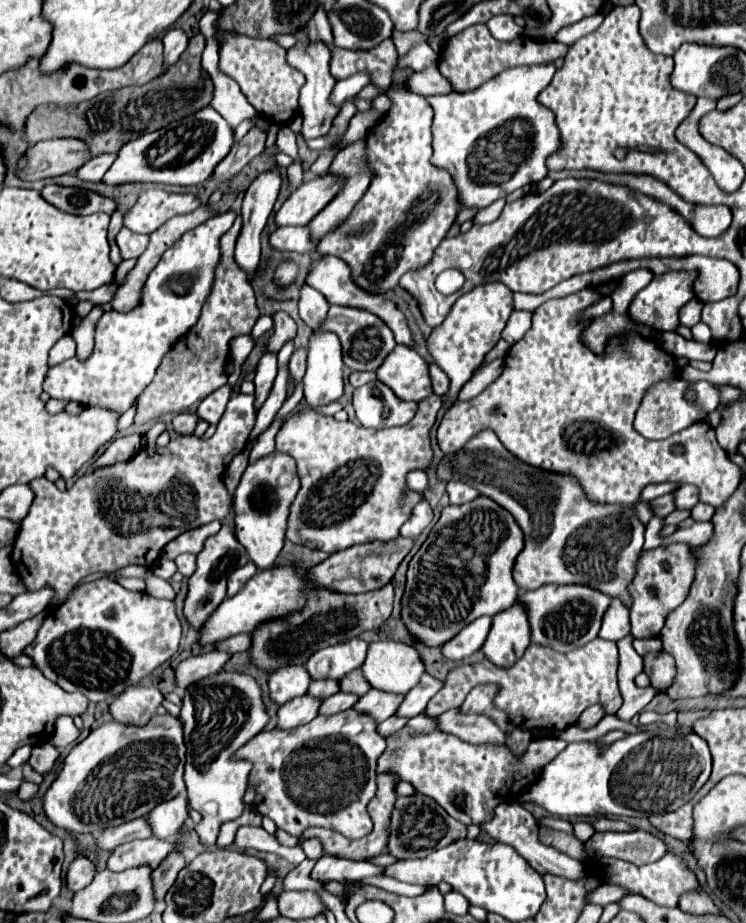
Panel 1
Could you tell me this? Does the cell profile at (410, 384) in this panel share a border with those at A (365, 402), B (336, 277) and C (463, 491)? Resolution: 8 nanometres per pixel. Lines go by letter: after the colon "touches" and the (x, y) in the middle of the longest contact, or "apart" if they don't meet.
A: touches (395, 393)
B: touches (405, 344)
C: apart

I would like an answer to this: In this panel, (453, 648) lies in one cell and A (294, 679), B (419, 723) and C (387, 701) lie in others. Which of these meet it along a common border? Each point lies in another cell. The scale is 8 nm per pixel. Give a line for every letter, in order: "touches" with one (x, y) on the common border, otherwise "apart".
A: apart
B: apart
C: apart

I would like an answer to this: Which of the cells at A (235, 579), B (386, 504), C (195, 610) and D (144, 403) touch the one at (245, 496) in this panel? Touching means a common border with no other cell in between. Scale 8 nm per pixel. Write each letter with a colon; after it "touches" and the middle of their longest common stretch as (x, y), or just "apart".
A: touches (253, 564)
B: touches (297, 491)
C: touches (241, 543)
D: apart

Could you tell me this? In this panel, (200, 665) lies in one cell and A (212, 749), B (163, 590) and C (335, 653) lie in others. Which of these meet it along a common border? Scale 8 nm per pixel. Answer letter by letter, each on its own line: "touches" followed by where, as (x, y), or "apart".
A: touches (201, 678)
B: apart
C: apart

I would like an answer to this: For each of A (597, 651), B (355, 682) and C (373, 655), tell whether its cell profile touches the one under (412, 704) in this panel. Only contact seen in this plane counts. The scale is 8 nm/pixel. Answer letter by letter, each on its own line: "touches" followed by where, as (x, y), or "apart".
A: touches (433, 696)
B: apart
C: touches (415, 685)

